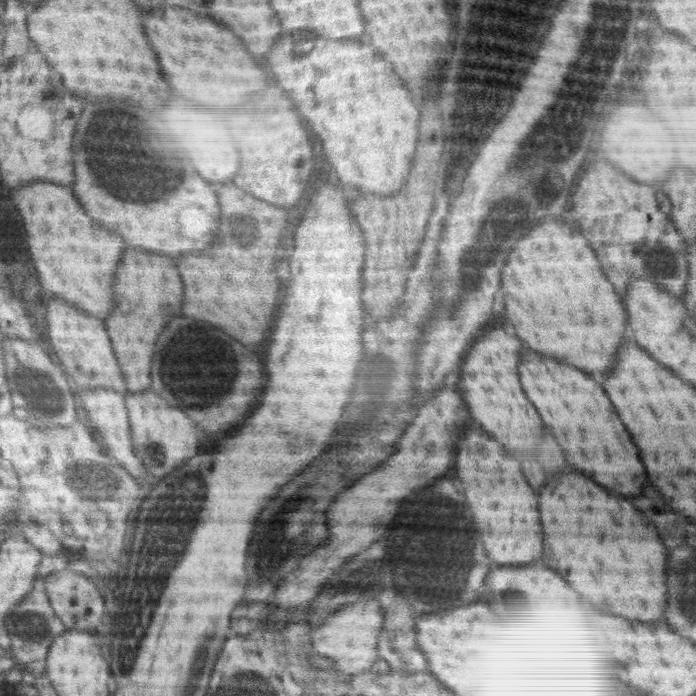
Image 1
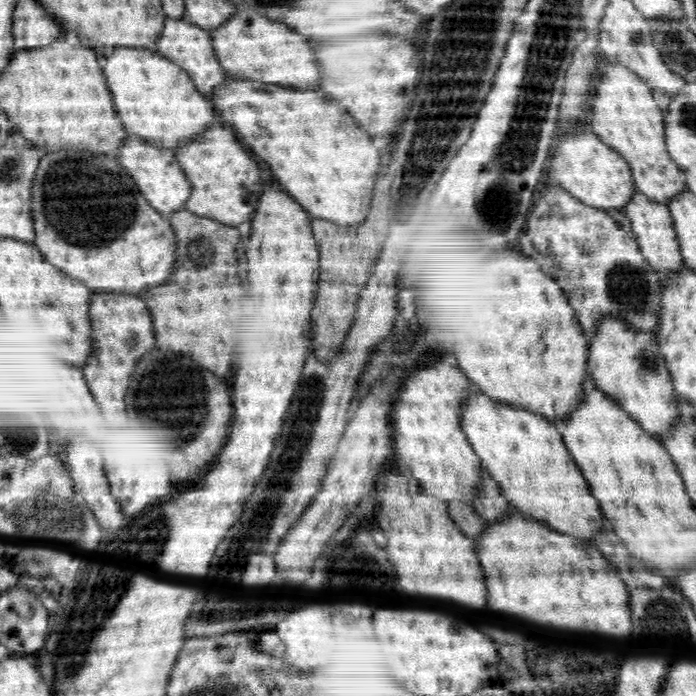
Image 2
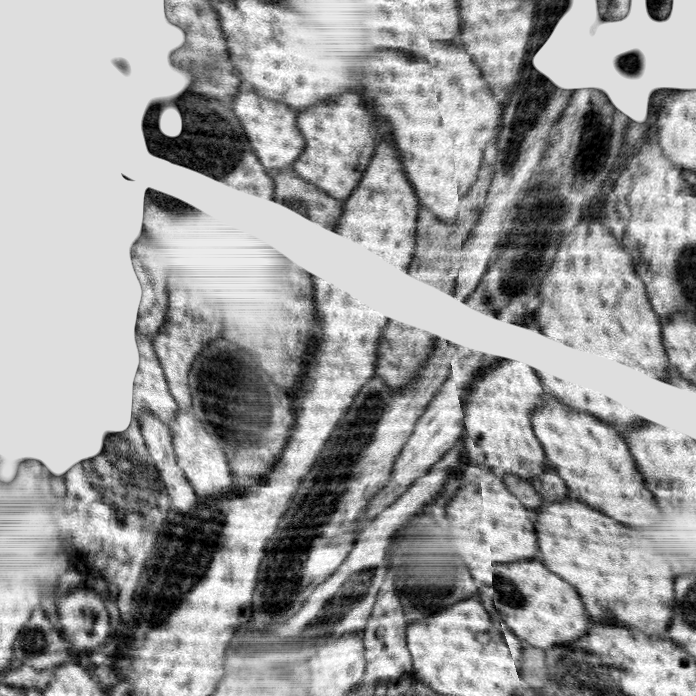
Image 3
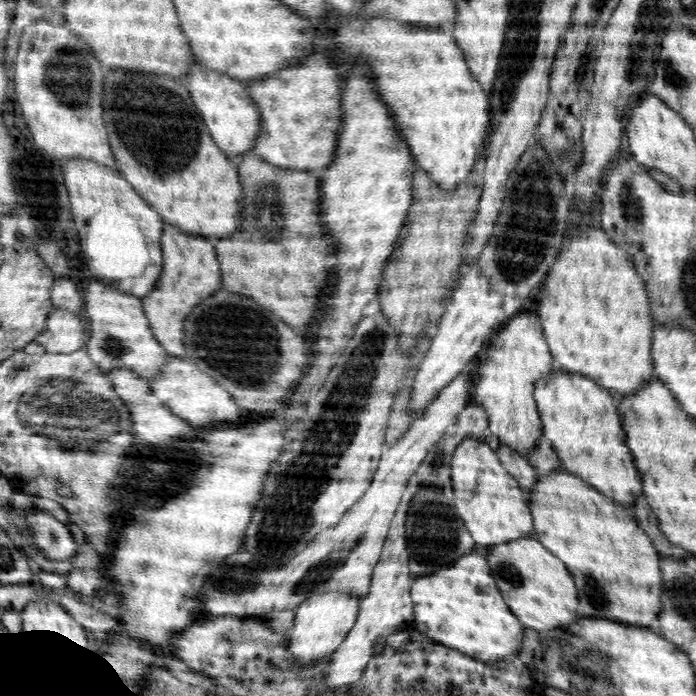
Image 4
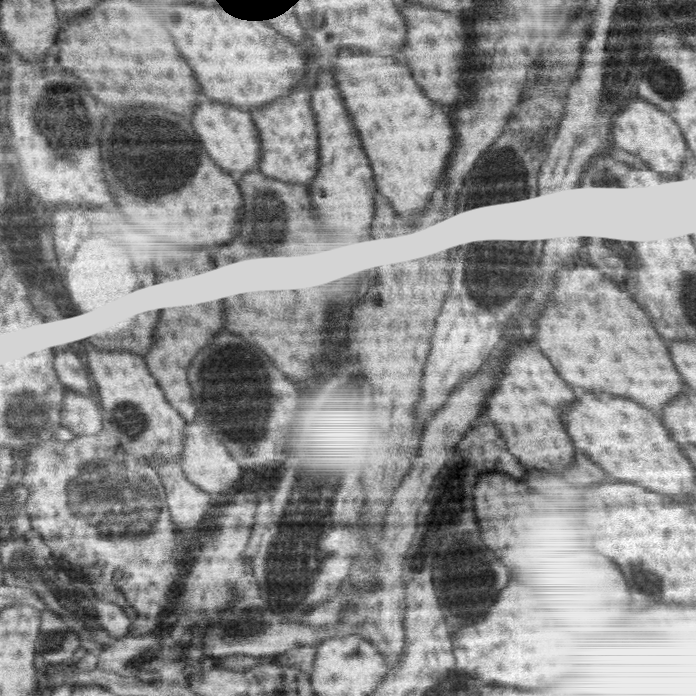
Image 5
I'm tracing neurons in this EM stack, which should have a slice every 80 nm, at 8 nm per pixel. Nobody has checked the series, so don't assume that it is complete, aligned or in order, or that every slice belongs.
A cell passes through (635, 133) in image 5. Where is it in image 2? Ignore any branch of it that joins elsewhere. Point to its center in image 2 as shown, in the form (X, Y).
(594, 172)

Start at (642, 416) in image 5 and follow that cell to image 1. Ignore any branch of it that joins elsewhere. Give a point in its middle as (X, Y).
(582, 416)

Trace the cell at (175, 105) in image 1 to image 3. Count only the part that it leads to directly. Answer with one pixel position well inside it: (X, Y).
(272, 126)

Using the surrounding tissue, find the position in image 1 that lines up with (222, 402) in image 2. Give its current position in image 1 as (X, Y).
(259, 371)

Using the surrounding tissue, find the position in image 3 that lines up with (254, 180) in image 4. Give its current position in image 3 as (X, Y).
(294, 194)

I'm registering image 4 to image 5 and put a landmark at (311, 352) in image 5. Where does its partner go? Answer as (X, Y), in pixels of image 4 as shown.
(326, 312)

